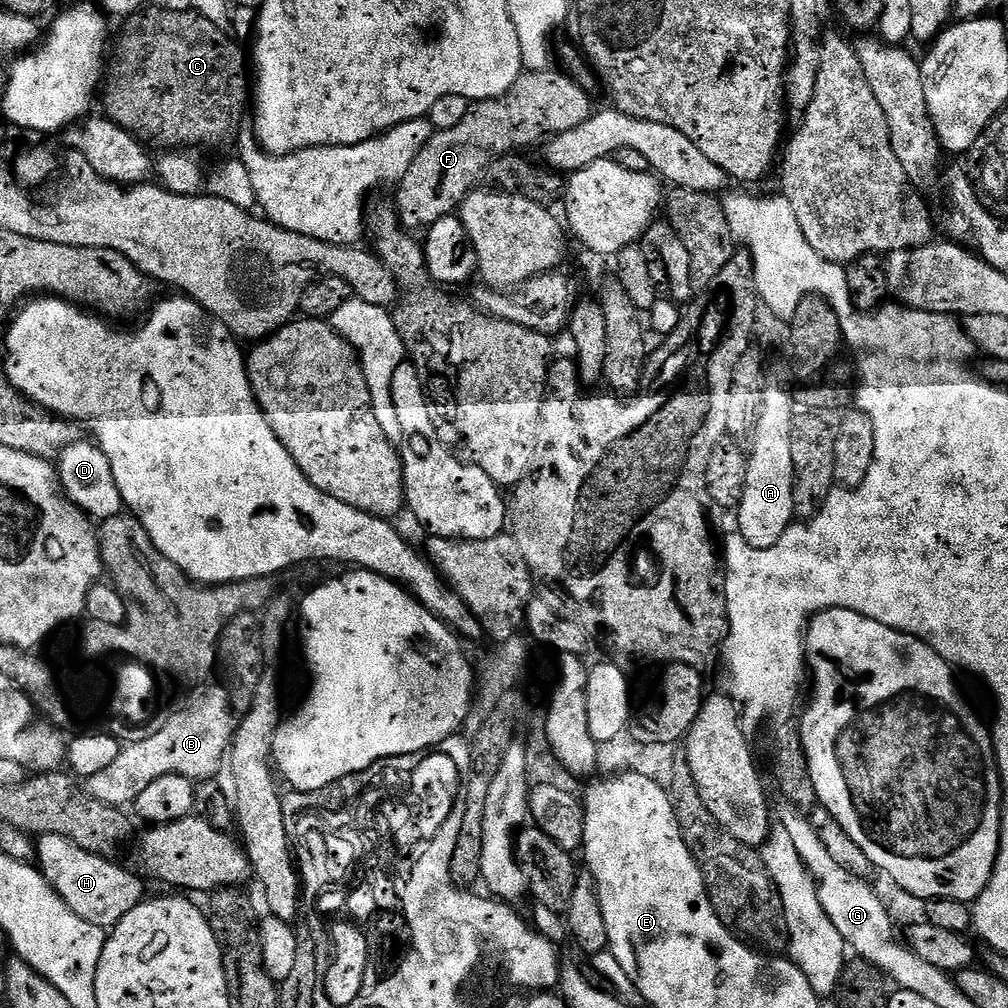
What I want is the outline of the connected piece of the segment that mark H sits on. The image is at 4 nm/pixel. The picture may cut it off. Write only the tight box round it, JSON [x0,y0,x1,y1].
[34,832,145,930]

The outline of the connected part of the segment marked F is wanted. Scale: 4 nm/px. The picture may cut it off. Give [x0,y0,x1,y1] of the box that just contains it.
[394,70,594,229]

